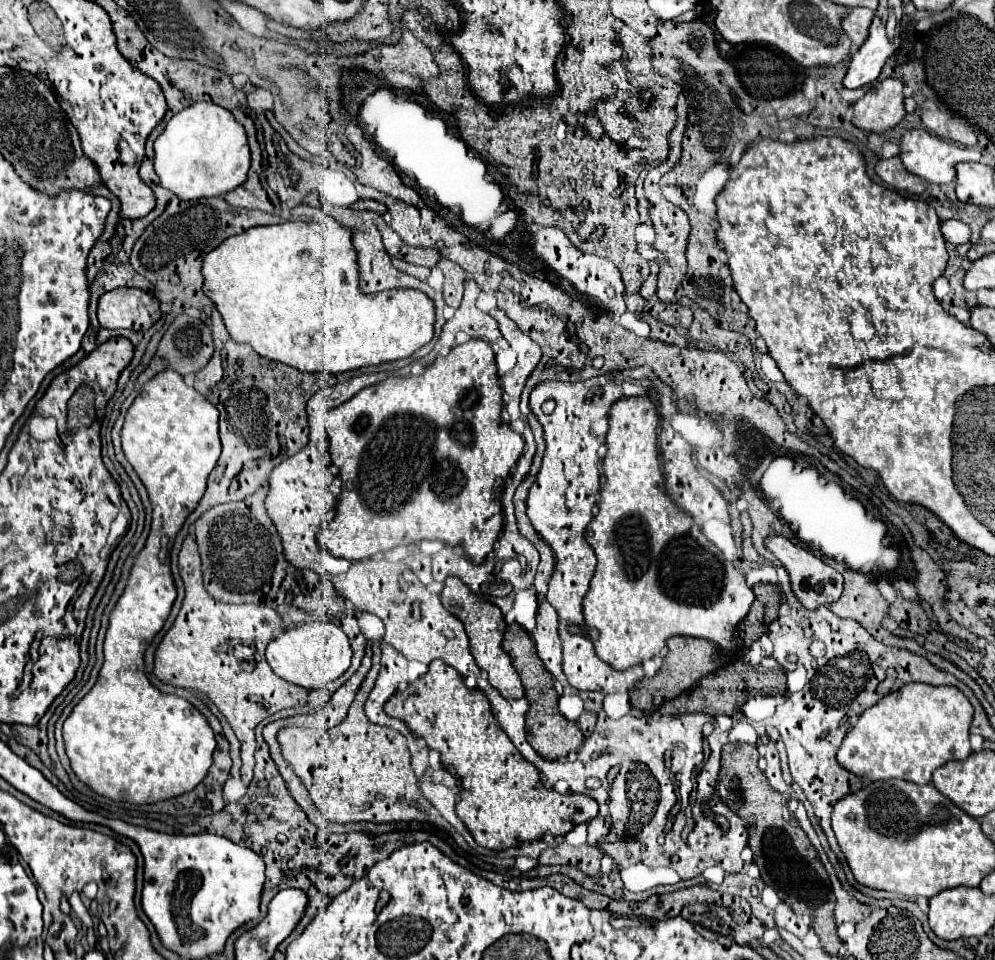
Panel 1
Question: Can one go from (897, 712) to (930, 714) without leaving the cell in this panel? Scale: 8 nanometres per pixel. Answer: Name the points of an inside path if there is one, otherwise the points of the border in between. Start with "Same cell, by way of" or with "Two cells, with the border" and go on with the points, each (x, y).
Same cell, by way of (915, 712)

